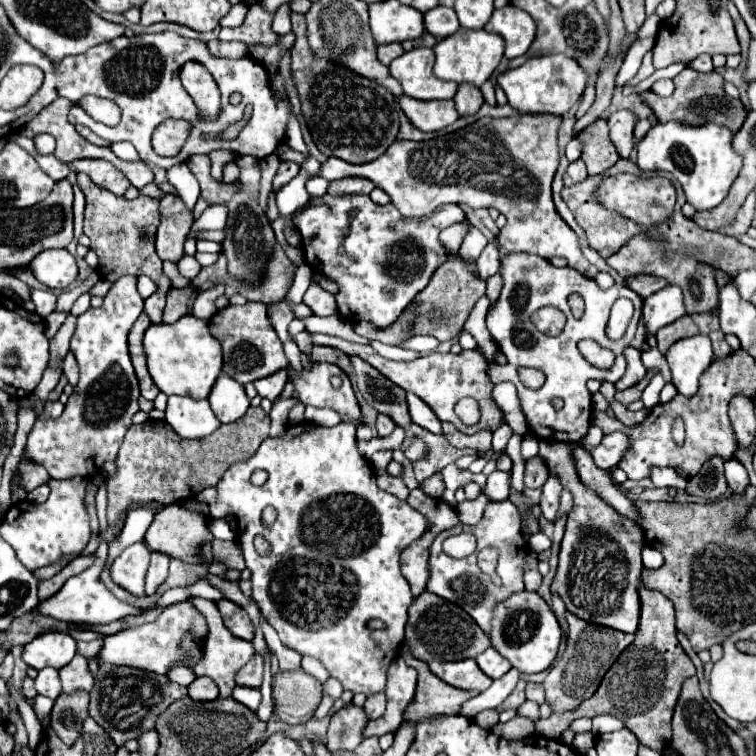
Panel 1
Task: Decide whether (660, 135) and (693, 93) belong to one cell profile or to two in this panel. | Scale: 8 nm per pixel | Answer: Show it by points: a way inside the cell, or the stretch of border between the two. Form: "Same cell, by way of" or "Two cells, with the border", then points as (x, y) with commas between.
Two cells, with the border (659, 122), (665, 123), (675, 121), (680, 122), (682, 125), (689, 126), (704, 126), (707, 124), (715, 123), (727, 127), (734, 135)

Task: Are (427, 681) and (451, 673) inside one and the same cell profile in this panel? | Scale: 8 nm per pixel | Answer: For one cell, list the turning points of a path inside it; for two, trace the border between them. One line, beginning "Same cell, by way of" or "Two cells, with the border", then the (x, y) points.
Two cells, with the border (429, 664), (432, 673), (448, 683), (448, 685), (466, 691), (474, 690), (479, 692)

